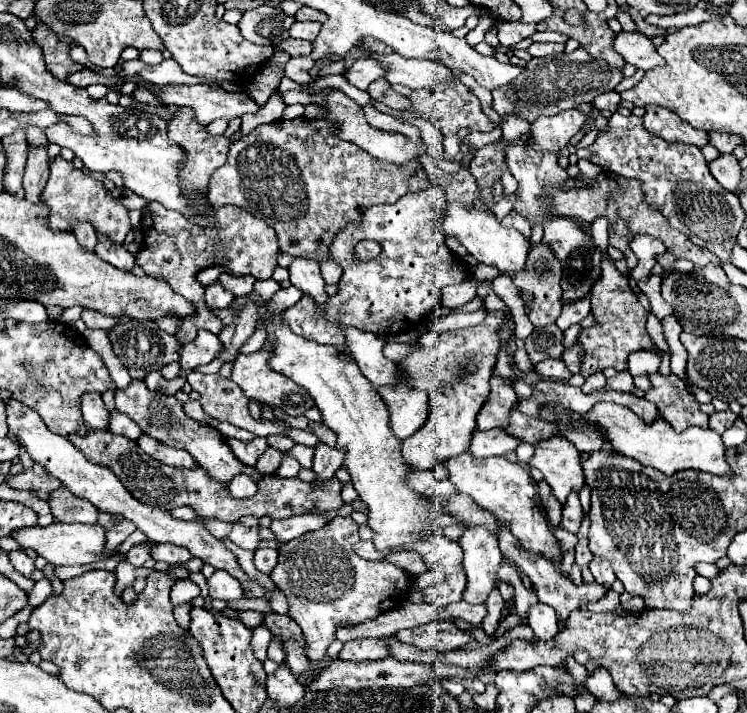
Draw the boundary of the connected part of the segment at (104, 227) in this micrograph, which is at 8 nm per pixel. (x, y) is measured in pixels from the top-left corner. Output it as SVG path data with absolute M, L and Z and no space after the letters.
M57 156L51 162L49 170L51 172L49 172L47 186L41 192L41 202L45 202L51 208L51 216L49 216L51 228L73 230L73 222L85 220L93 224L99 230L99 234L111 238L115 244L123 244L125 236L131 230L127 208L111 196L111 192L103 186L103 182L97 182L91 176L83 174L81 170L73 168L73 164L67 162L63 156Z

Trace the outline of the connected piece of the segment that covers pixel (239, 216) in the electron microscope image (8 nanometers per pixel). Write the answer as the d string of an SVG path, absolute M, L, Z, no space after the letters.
M157 202L147 204L147 208L143 210L143 220L141 220L143 248L137 254L139 266L145 270L145 274L163 276L177 294L185 296L197 308L197 316L185 318L181 324L181 330L175 334L179 342L195 340L199 330L209 330L213 334L219 334L223 328L223 322L215 314L209 314L209 308L203 298L205 290L195 280L195 274L199 270L223 262L227 270L235 276L251 274L253 278L265 280L265 278L271 278L273 270L277 268L277 256L279 256L277 236L275 236L275 230L267 226L267 222L235 206L215 208L213 212L217 218L217 226L203 228L203 226L191 224L183 214L165 210Z

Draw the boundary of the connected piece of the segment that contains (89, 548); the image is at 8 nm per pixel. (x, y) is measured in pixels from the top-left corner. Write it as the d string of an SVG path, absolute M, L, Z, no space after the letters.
M53 522L45 528L23 528L13 534L13 538L25 548L35 550L39 556L43 556L47 562L55 566L83 566L93 564L97 560L107 560L113 556L123 556L123 552L113 550L111 554L105 552L105 528L101 524L61 524Z

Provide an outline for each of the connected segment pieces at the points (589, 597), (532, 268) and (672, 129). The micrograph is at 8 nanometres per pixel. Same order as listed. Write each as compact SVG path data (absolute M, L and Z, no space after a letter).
M499 526L499 548L501 548L503 556L513 558L513 562L531 578L531 582L537 586L535 594L537 594L539 602L553 606L557 610L557 616L559 616L561 622L567 620L573 610L585 608L589 602L597 602L605 594L605 588L601 584L597 584L597 582L575 586L567 576L563 576L559 570L555 570L555 566L551 562L547 562L547 558L539 558L539 554L527 554L527 550L523 550L521 542L503 526Z
M539 242L537 246L531 246L531 252L529 252L529 258L527 258L527 266L525 270L517 272L513 276L515 280L515 286L521 290L521 292L527 292L533 296L533 302L531 302L531 310L529 310L529 320L535 328L543 328L547 324L553 324L559 314L561 314L561 308L563 308L563 302L561 302L561 288L559 288L559 280L561 280L561 268L559 268L559 260L555 258L555 254L543 244Z
M649 104L645 110L647 112L643 116L643 122L651 134L661 136L667 142L683 142L693 144L697 148L709 144L709 132L695 130L691 124L683 122L675 112L655 104Z

